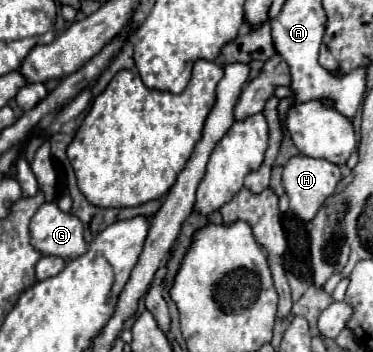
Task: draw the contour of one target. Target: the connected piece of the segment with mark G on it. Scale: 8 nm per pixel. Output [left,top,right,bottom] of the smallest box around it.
[30,202,88,258]

